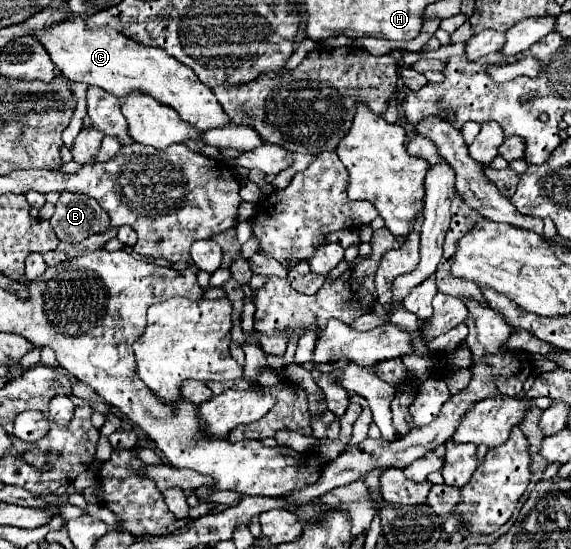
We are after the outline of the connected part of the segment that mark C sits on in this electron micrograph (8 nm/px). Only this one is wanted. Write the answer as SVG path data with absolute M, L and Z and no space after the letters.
M83 18L63 20L51 30L41 30L33 36L37 36L39 42L45 46L53 64L73 82L95 84L117 96L119 100L125 100L129 94L135 92L147 94L157 102L171 106L185 122L197 126L199 130L221 128L231 122L217 102L213 90L205 86L189 66L177 62L161 48L133 42L113 28L89 30L85 28Z

